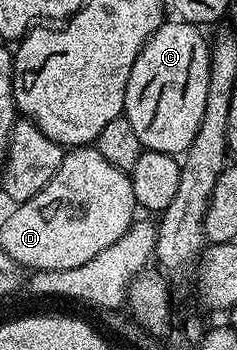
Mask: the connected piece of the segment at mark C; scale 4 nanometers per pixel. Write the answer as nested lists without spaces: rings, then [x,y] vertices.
[[[165,21],[147,39],[125,89],[123,115],[133,125],[140,148],[182,156],[189,149],[201,117],[205,113],[205,97],[209,93],[211,52],[208,40],[198,26],[182,21]]]

